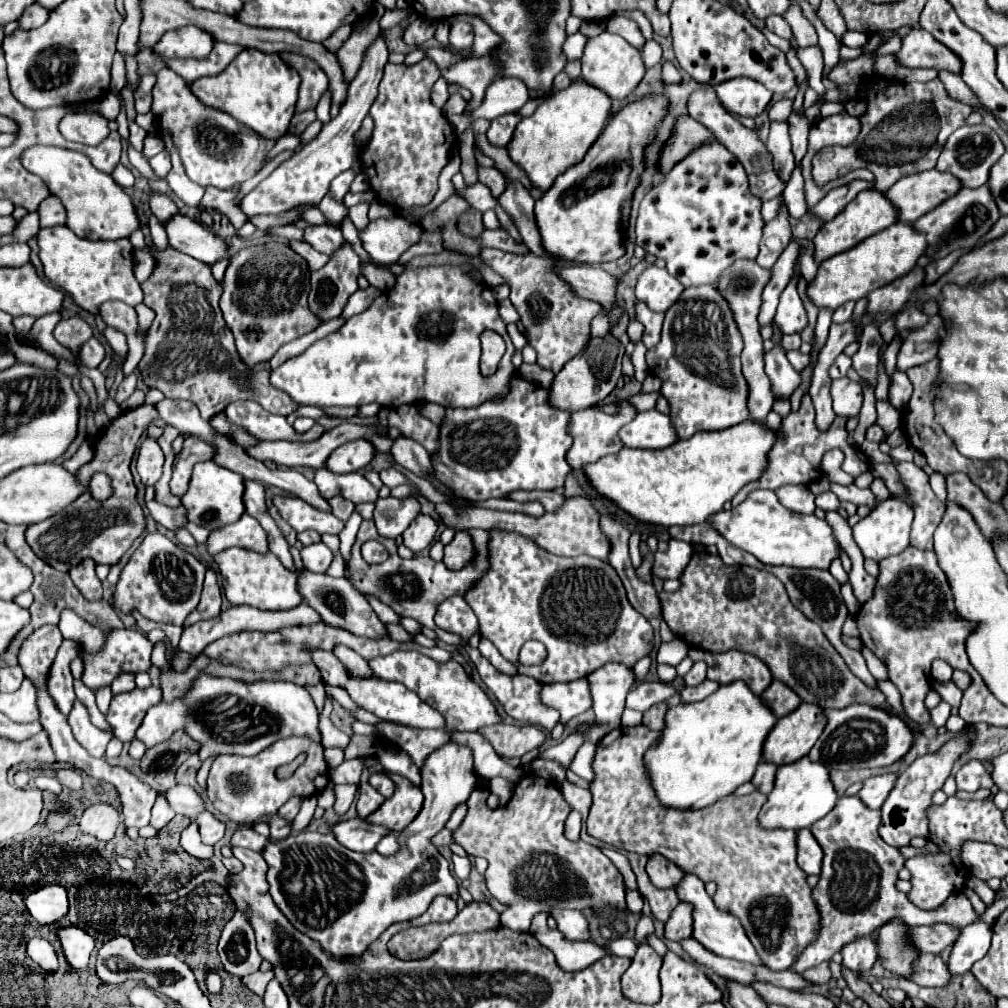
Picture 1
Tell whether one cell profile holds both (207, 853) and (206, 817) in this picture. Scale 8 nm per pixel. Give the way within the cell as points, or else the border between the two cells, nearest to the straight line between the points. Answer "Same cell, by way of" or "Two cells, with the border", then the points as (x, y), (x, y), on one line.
Two cells, with the border (195, 822), (199, 826), (199, 833), (202, 839), (202, 843), (204, 843), (205, 845), (214, 846)

